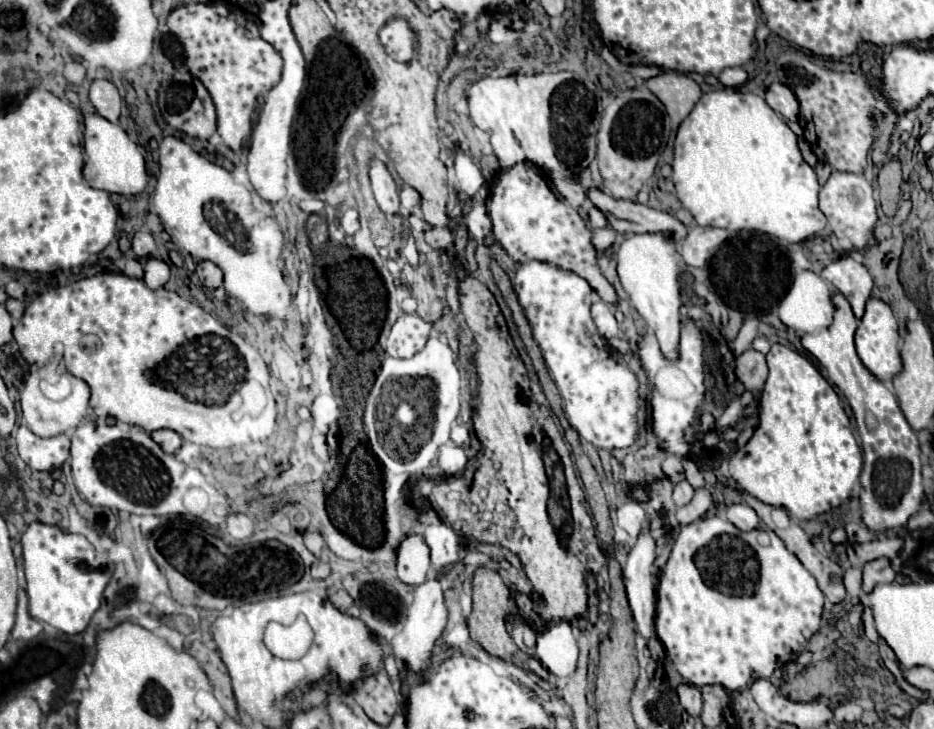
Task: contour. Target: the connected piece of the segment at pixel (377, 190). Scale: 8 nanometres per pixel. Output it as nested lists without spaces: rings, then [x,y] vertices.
[[[377,158],[371,160],[369,178],[371,178],[373,194],[375,194],[381,210],[387,214],[399,212],[399,194],[397,194],[395,180],[391,178],[391,172],[387,170],[387,166],[381,160],[377,160]]]

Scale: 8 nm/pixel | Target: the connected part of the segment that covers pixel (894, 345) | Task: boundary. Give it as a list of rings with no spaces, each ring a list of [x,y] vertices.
[[[871,298],[865,308],[865,316],[861,318],[855,334],[855,346],[861,362],[865,368],[879,380],[879,382],[891,382],[897,374],[903,370],[903,360],[899,352],[899,332],[897,332],[897,318],[893,316],[891,308],[877,298]]]

